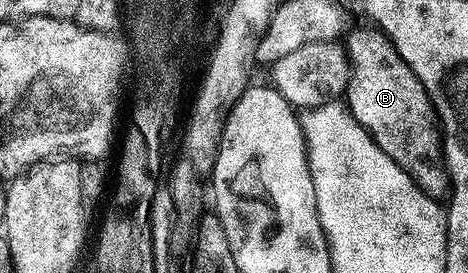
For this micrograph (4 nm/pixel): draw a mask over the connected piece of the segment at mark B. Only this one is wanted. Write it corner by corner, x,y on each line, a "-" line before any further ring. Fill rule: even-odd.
374,26
367,27
351,27
344,36
344,47
350,62
350,81
344,93
345,107
378,143
380,150
394,159
418,187
435,198
445,197
448,173
434,104
385,32

